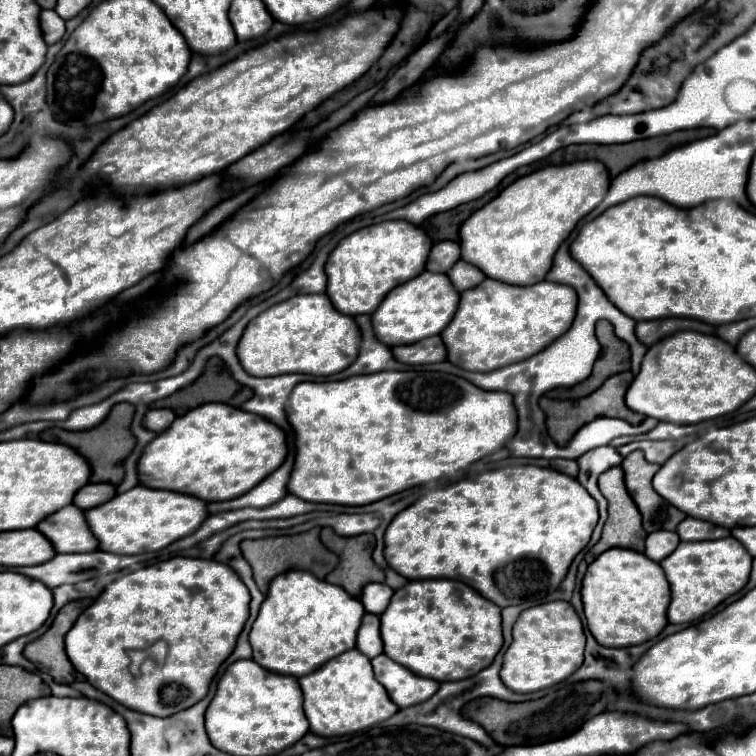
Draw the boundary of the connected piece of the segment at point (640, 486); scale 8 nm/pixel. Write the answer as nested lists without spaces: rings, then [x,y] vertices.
[[[640,450],[628,454],[622,460],[626,488],[644,518],[646,532],[676,530],[678,524],[686,518],[684,512],[660,498],[660,494],[656,494],[656,490],[652,488],[652,476],[658,472],[658,468],[660,466],[646,462]]]

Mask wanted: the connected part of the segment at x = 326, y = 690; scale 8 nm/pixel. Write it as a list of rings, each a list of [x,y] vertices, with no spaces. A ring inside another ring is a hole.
[[[356,648],[332,658],[316,672],[302,676],[300,686],[304,692],[304,712],[310,722],[310,732],[318,736],[330,738],[364,731],[398,712],[398,706],[388,698],[384,686],[376,682],[370,658]],[[358,700],[362,700],[362,706],[356,706]]]

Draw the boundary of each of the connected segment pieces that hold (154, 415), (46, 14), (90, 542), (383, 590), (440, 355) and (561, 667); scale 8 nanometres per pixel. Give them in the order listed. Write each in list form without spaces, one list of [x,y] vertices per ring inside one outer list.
[[[168,408],[148,410],[148,412],[146,412],[146,416],[144,416],[142,426],[144,426],[146,430],[152,430],[152,432],[160,434],[160,432],[164,432],[164,430],[172,424],[172,420],[174,420],[174,412],[172,412],[172,410],[168,410]]]
[[[42,10],[40,12],[40,28],[46,44],[54,44],[64,36],[64,20],[54,10]]]
[[[72,504],[44,518],[44,522],[36,526],[36,530],[40,530],[40,534],[44,534],[60,554],[88,552],[98,548],[96,538],[88,530],[84,512]]]
[[[368,584],[362,590],[362,604],[370,614],[382,614],[392,598],[394,590],[388,584]]]
[[[430,336],[408,346],[396,346],[392,348],[392,354],[398,362],[410,366],[424,366],[424,364],[436,364],[446,360],[446,350],[438,336]]]
[[[546,602],[524,610],[514,624],[514,640],[504,654],[502,682],[514,692],[536,692],[572,676],[584,662],[586,636],[582,620],[570,602]]]

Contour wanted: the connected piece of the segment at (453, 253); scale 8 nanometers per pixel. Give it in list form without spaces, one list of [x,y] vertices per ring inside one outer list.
[[[438,242],[432,246],[428,262],[426,262],[426,270],[428,272],[442,272],[448,270],[448,266],[452,266],[454,262],[458,262],[460,258],[460,246],[456,242]]]

